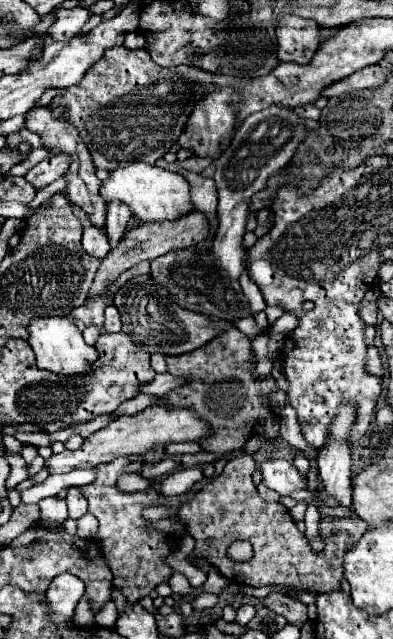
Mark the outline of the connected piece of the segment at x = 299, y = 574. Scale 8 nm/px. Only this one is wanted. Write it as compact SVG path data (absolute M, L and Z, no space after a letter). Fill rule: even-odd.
M229 460L221 476L211 480L193 500L181 508L181 520L187 524L189 534L197 542L193 556L203 556L211 566L219 568L219 572L229 582L255 588L267 584L297 586L315 594L327 594L341 588L343 550L347 550L347 546L355 542L355 538L361 538L363 530L367 530L367 522L361 520L355 512L347 518L333 518L333 540L327 530L319 528L319 536L325 542L325 548L321 552L313 552L309 538L295 526L283 504L269 504L261 500L253 486L249 486L243 494L235 494L235 460ZM237 540L247 540L253 546L251 560L233 562L227 558L227 548ZM331 542L333 552L327 552Z

